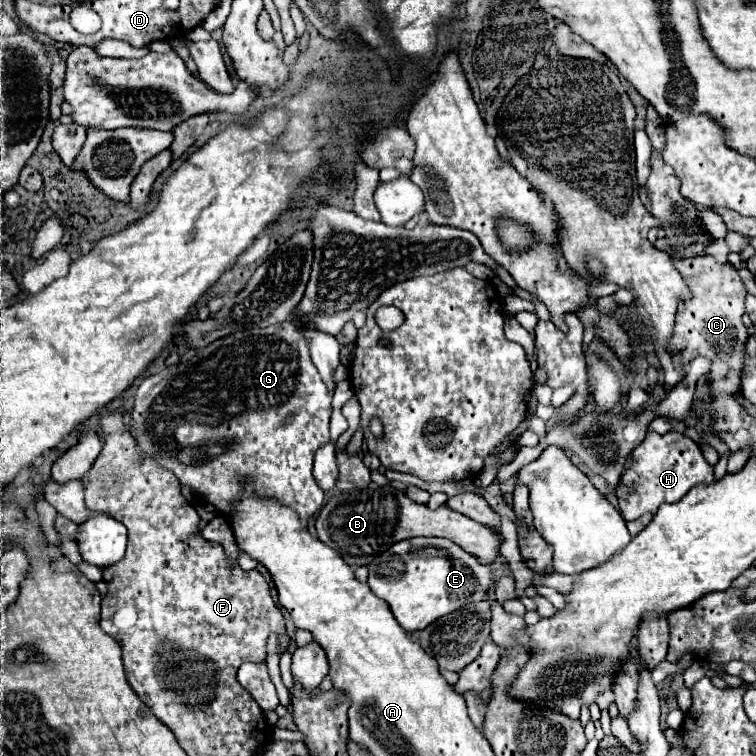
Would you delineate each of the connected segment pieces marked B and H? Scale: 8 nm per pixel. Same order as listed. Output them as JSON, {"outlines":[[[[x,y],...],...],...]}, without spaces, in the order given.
{"outlines":[[[[376,483],[352,491],[332,493],[318,513],[316,531],[320,541],[338,551],[350,567],[368,565],[372,561],[372,551],[382,553],[390,545],[412,537],[450,539],[460,545],[466,553],[472,553],[476,559],[480,559],[484,565],[492,563],[500,549],[500,539],[486,525],[476,523],[454,509],[448,509],[446,505],[438,509],[428,509],[426,505],[408,499],[402,491],[394,489],[392,485],[382,487]]],[[[648,431],[646,439],[634,449],[632,465],[622,475],[622,481],[616,489],[616,499],[620,513],[626,521],[634,521],[644,513],[656,513],[662,503],[680,501],[694,485],[712,483],[714,471],[712,465],[706,463],[698,443],[690,437],[672,431],[666,435],[658,435],[656,431]]]]}

